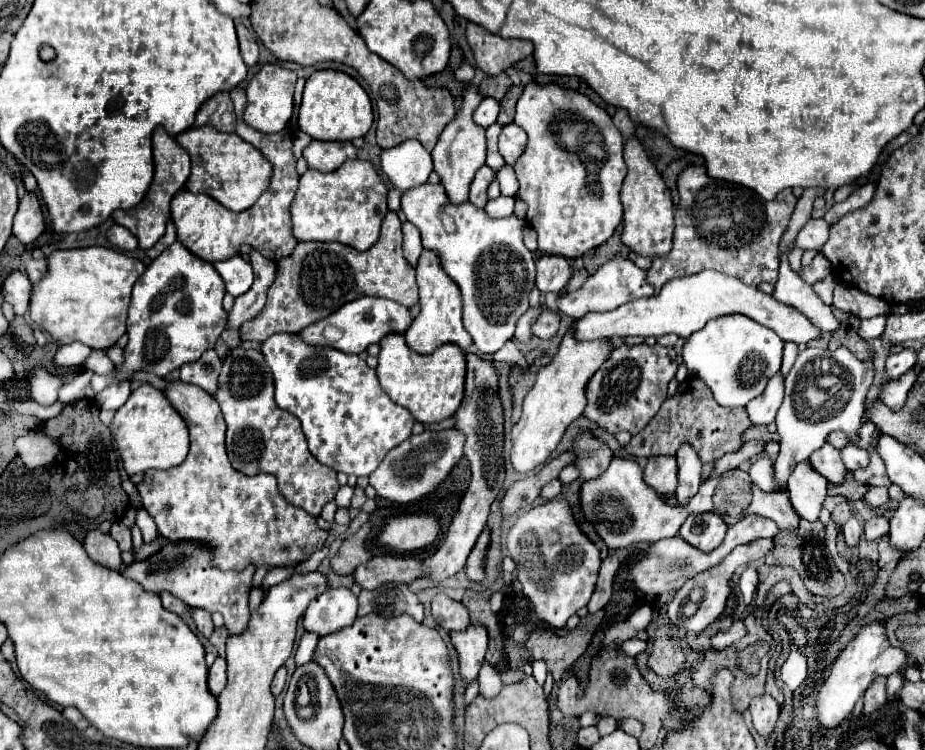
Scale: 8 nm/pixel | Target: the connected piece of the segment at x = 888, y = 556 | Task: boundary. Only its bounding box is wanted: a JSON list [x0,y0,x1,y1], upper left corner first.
[879,537,899,571]

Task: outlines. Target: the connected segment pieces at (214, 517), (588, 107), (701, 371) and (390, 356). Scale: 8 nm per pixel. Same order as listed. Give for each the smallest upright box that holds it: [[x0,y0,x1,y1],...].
[[137,381,327,571],[515,83,627,259],[683,315,783,407],[377,335,465,425]]

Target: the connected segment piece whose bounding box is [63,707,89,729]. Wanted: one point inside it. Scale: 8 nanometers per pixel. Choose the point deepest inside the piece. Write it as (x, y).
(74, 715)

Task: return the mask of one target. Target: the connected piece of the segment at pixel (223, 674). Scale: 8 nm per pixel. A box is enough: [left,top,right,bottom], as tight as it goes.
[207,657,227,697]

